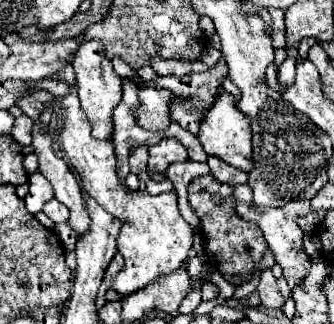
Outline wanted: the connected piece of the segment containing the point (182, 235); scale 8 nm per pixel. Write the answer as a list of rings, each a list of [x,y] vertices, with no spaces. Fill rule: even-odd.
[[[65,63],[55,79],[63,79],[63,83],[71,83],[71,91],[59,97],[59,115],[61,115],[61,129],[59,129],[59,143],[81,177],[83,189],[111,215],[123,221],[121,233],[117,237],[117,251],[125,257],[125,267],[113,279],[113,289],[121,295],[129,295],[137,289],[143,289],[159,275],[167,271],[175,271],[187,259],[189,249],[193,247],[193,227],[181,217],[177,207],[177,193],[161,193],[149,195],[147,191],[129,191],[123,187],[116,175],[117,159],[113,153],[113,141],[105,139],[99,141],[91,135],[91,123],[87,121],[85,113],[81,111],[77,89],[75,89],[75,71],[69,63]]]

